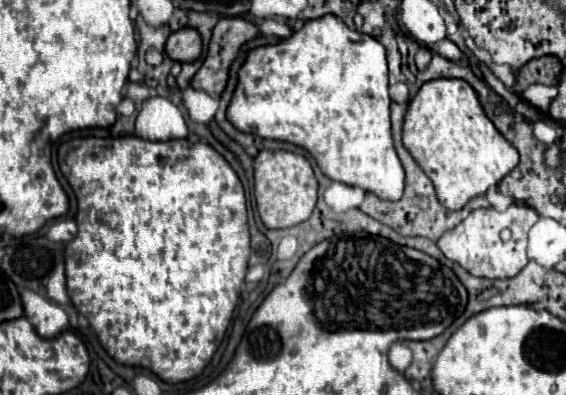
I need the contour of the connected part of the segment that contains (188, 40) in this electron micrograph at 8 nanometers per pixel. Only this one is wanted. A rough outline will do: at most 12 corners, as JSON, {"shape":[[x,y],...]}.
{"shape":[[180,29],[166,41],[172,61],[192,63],[202,55],[196,29]]}

